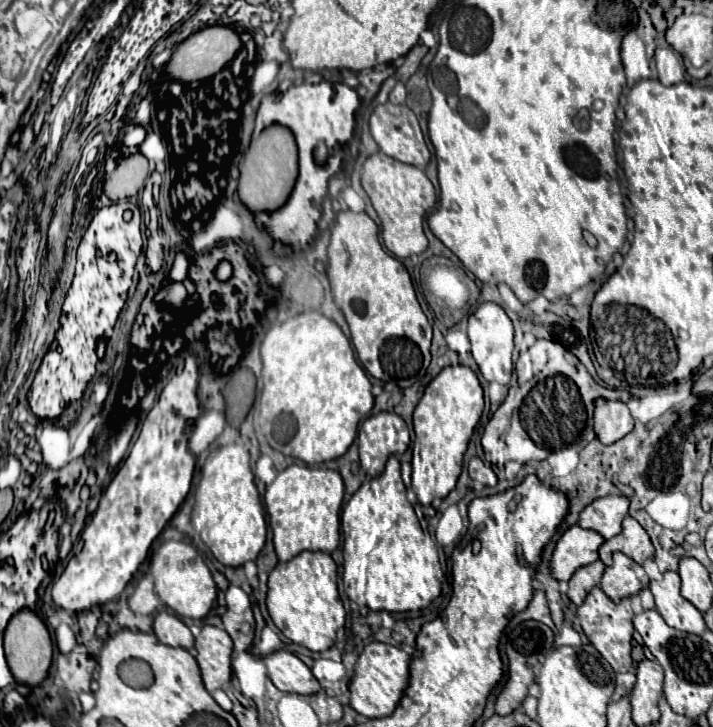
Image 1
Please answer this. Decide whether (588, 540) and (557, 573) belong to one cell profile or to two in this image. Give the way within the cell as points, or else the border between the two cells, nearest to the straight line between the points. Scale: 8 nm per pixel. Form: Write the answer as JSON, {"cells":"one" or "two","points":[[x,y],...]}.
{"cells":"one","points":[[562,548]]}

